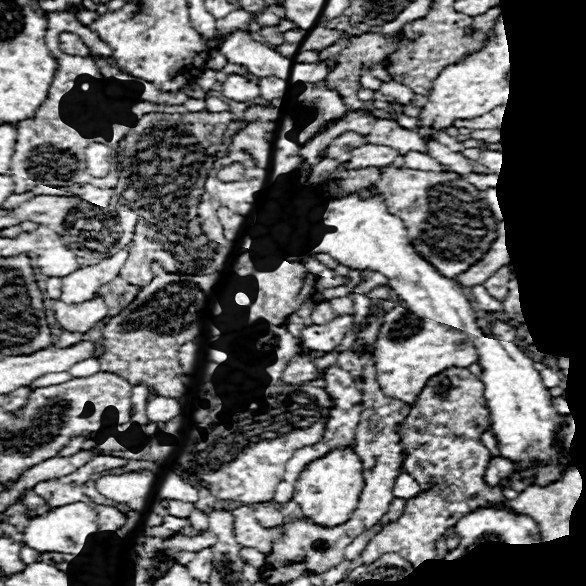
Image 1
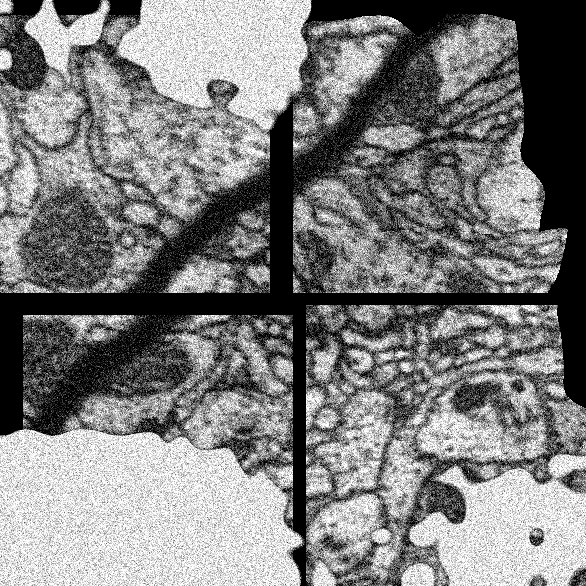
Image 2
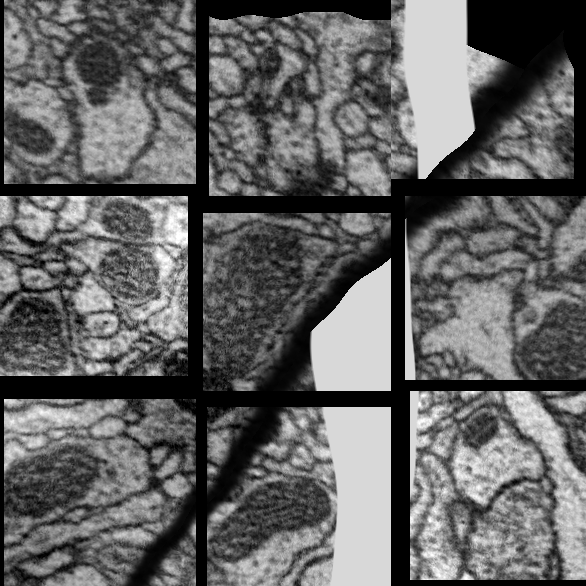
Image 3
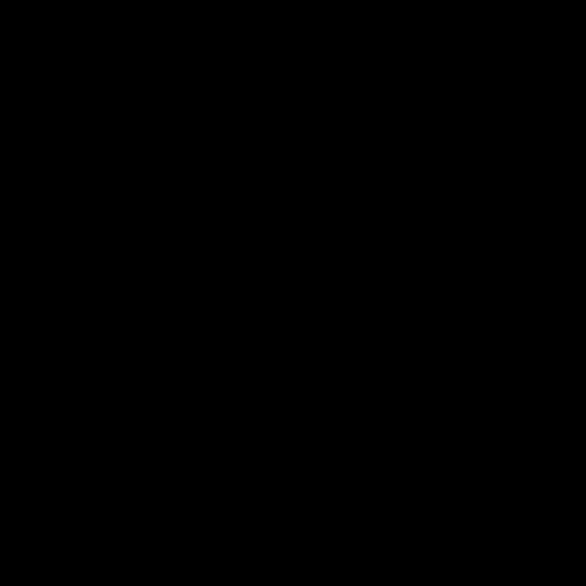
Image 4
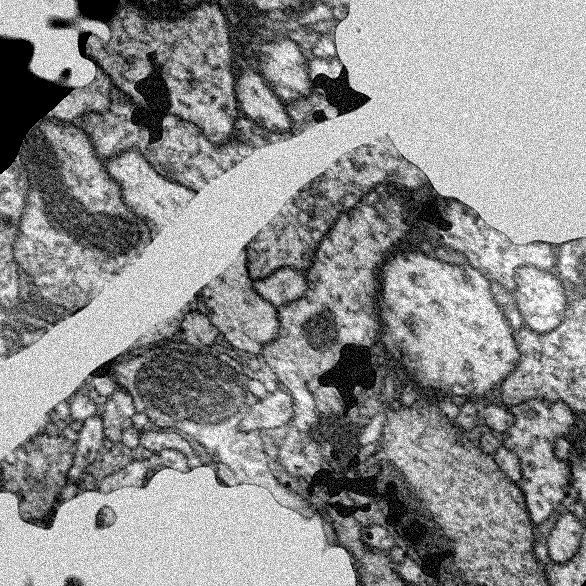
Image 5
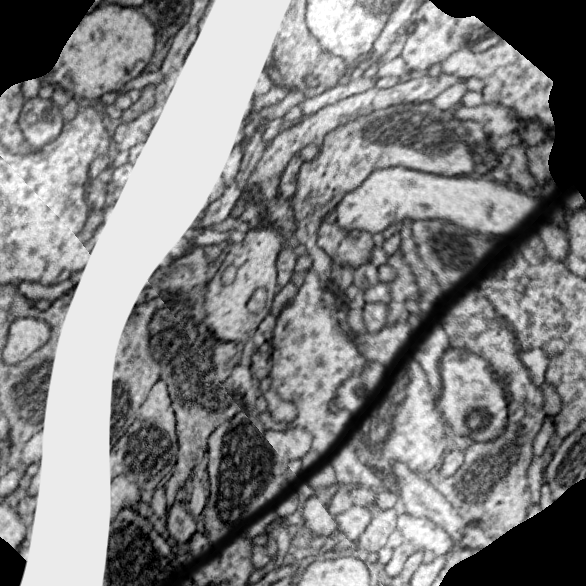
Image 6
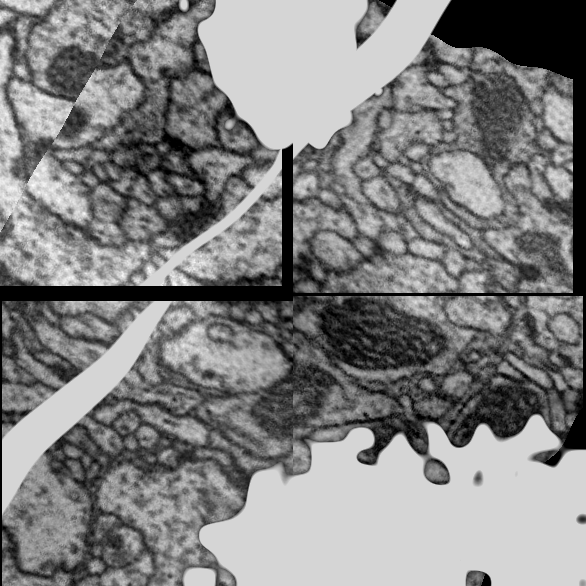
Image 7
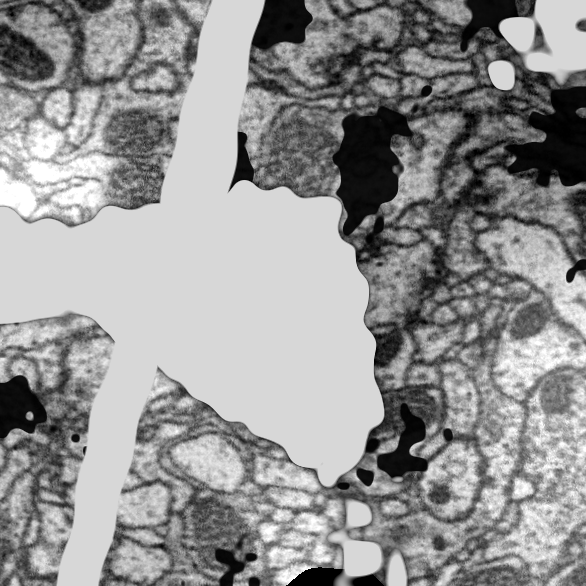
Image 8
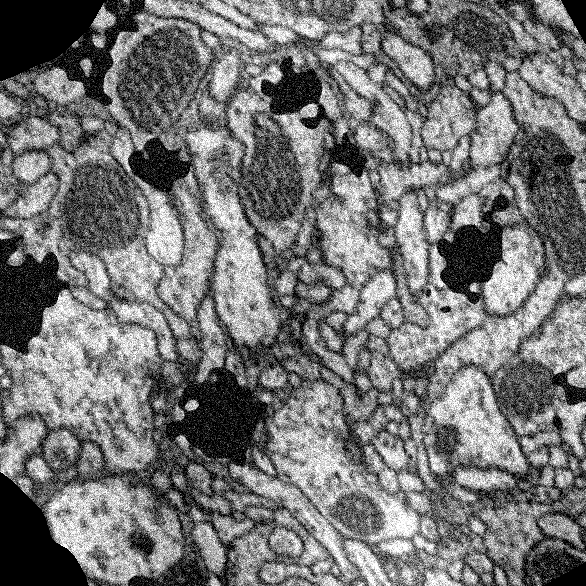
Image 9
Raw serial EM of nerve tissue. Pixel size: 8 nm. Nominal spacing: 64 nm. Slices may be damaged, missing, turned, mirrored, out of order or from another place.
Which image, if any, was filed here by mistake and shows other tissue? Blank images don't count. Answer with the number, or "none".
5

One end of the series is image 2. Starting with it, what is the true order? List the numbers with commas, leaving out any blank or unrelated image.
2, 9, 7, 6, 8, 1, 3

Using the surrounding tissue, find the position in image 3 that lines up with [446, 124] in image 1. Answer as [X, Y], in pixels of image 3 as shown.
[585, 242]

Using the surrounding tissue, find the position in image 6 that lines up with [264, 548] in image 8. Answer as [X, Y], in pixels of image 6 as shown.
[404, 585]

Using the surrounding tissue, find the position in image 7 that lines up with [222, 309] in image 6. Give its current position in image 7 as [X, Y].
[243, 370]

